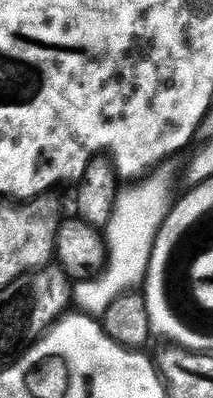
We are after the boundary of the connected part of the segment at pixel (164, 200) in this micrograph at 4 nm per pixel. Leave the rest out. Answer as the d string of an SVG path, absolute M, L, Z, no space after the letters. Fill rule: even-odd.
M159 167L128 187L120 188L115 206L106 228L107 268L90 281L77 281L73 285L73 301L82 313L96 319L109 311L109 303L122 293L138 290L146 282L153 247L165 219L171 214L171 177ZM144 180L144 181L143 181ZM136 184L136 185L135 185ZM79 304L79 305L78 305Z

